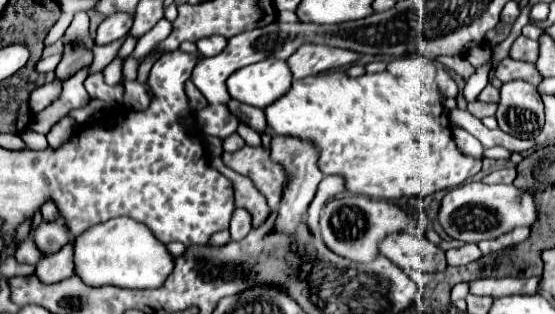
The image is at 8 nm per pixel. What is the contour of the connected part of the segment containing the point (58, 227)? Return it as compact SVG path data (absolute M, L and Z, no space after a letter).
M62 220L42 222L34 230L32 238L34 238L36 246L50 256L50 254L56 254L64 246L64 242L68 242L68 230L66 230L66 226L64 226Z

